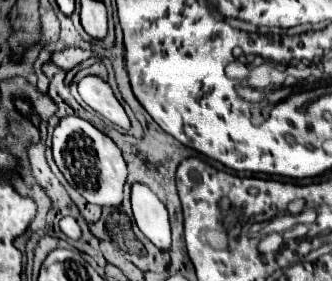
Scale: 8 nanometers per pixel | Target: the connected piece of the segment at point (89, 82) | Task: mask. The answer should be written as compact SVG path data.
M85 76L79 82L79 96L83 98L83 102L87 106L91 106L95 112L99 112L101 116L105 116L109 122L113 122L115 126L129 130L129 116L125 114L123 106L119 104L119 100L115 98L111 86L97 78L97 76Z

